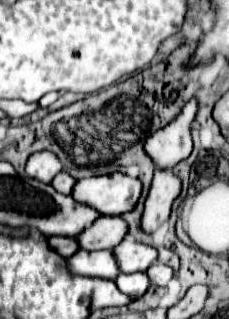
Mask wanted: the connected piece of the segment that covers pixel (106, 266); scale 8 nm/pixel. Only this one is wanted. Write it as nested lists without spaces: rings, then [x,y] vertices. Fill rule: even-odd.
[[[82,251],[74,253],[74,257],[66,259],[70,273],[84,275],[84,277],[102,277],[102,279],[116,279],[118,265],[110,251]]]

